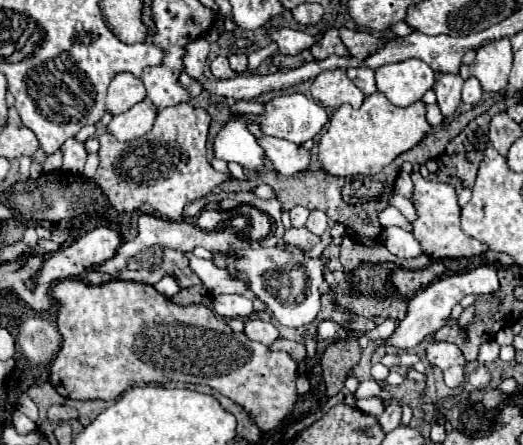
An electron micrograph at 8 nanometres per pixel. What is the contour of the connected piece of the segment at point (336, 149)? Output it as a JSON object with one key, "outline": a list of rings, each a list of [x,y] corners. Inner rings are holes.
{"outline":[[[375,92],[365,98],[359,110],[343,104],[333,112],[331,122],[319,140],[319,162],[321,168],[333,176],[377,174],[399,154],[417,146],[431,130],[433,128],[425,118],[425,104],[421,100],[407,108],[399,108],[393,106],[385,94]]]}

